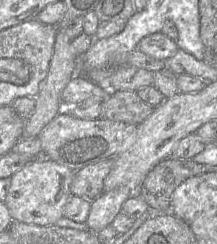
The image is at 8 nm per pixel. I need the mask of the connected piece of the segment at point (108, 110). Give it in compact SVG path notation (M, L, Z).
M134 91L114 92L109 100L101 105L99 118L137 126L145 121L155 109L142 101Z

